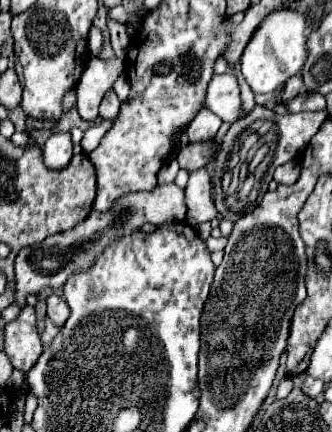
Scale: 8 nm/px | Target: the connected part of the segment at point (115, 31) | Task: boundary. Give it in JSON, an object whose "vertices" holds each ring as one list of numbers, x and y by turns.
{"vertices":[[107,16,107,26,110,33,111,46,115,52,115,56,125,60,129,49,129,43,131,41,131,38,126,32,126,25,116,23]]}

